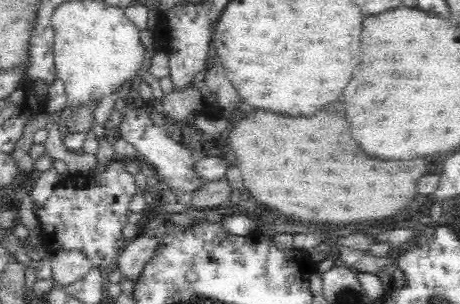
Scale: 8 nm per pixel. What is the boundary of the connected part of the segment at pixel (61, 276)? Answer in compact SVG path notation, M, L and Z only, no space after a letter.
M76 250L49 252L48 258L51 263L51 279L56 286L68 287L80 281L93 268L86 257Z

